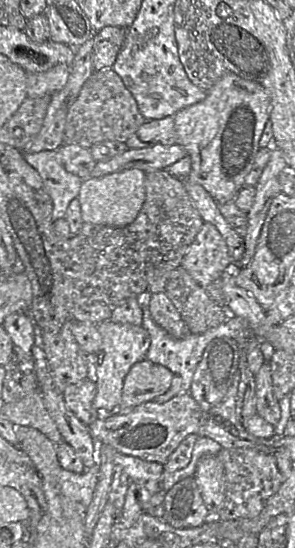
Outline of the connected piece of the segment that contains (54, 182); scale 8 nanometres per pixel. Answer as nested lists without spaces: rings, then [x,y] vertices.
[[[55,150],[25,154],[25,160],[41,176],[53,201],[53,218],[64,218],[70,202],[77,198],[85,179],[69,172]]]

